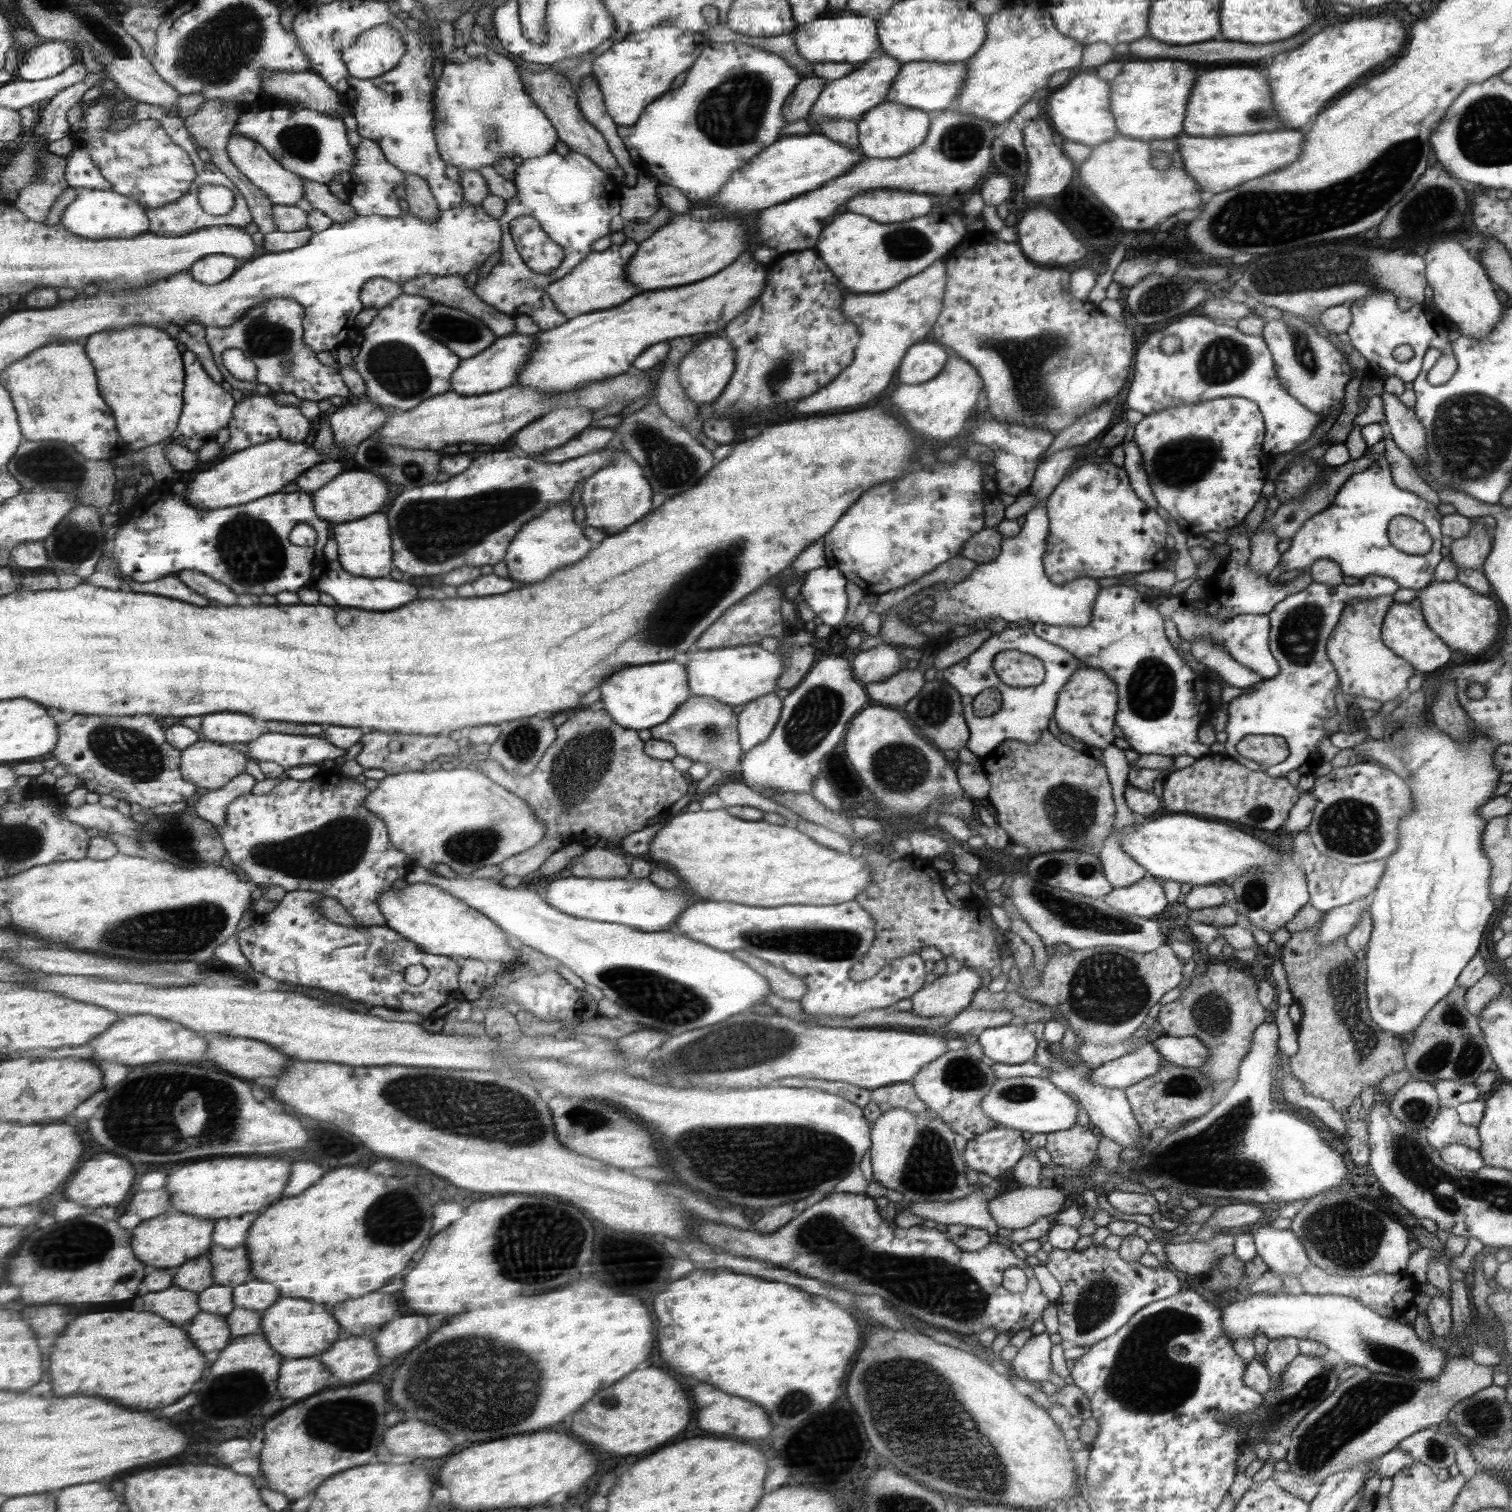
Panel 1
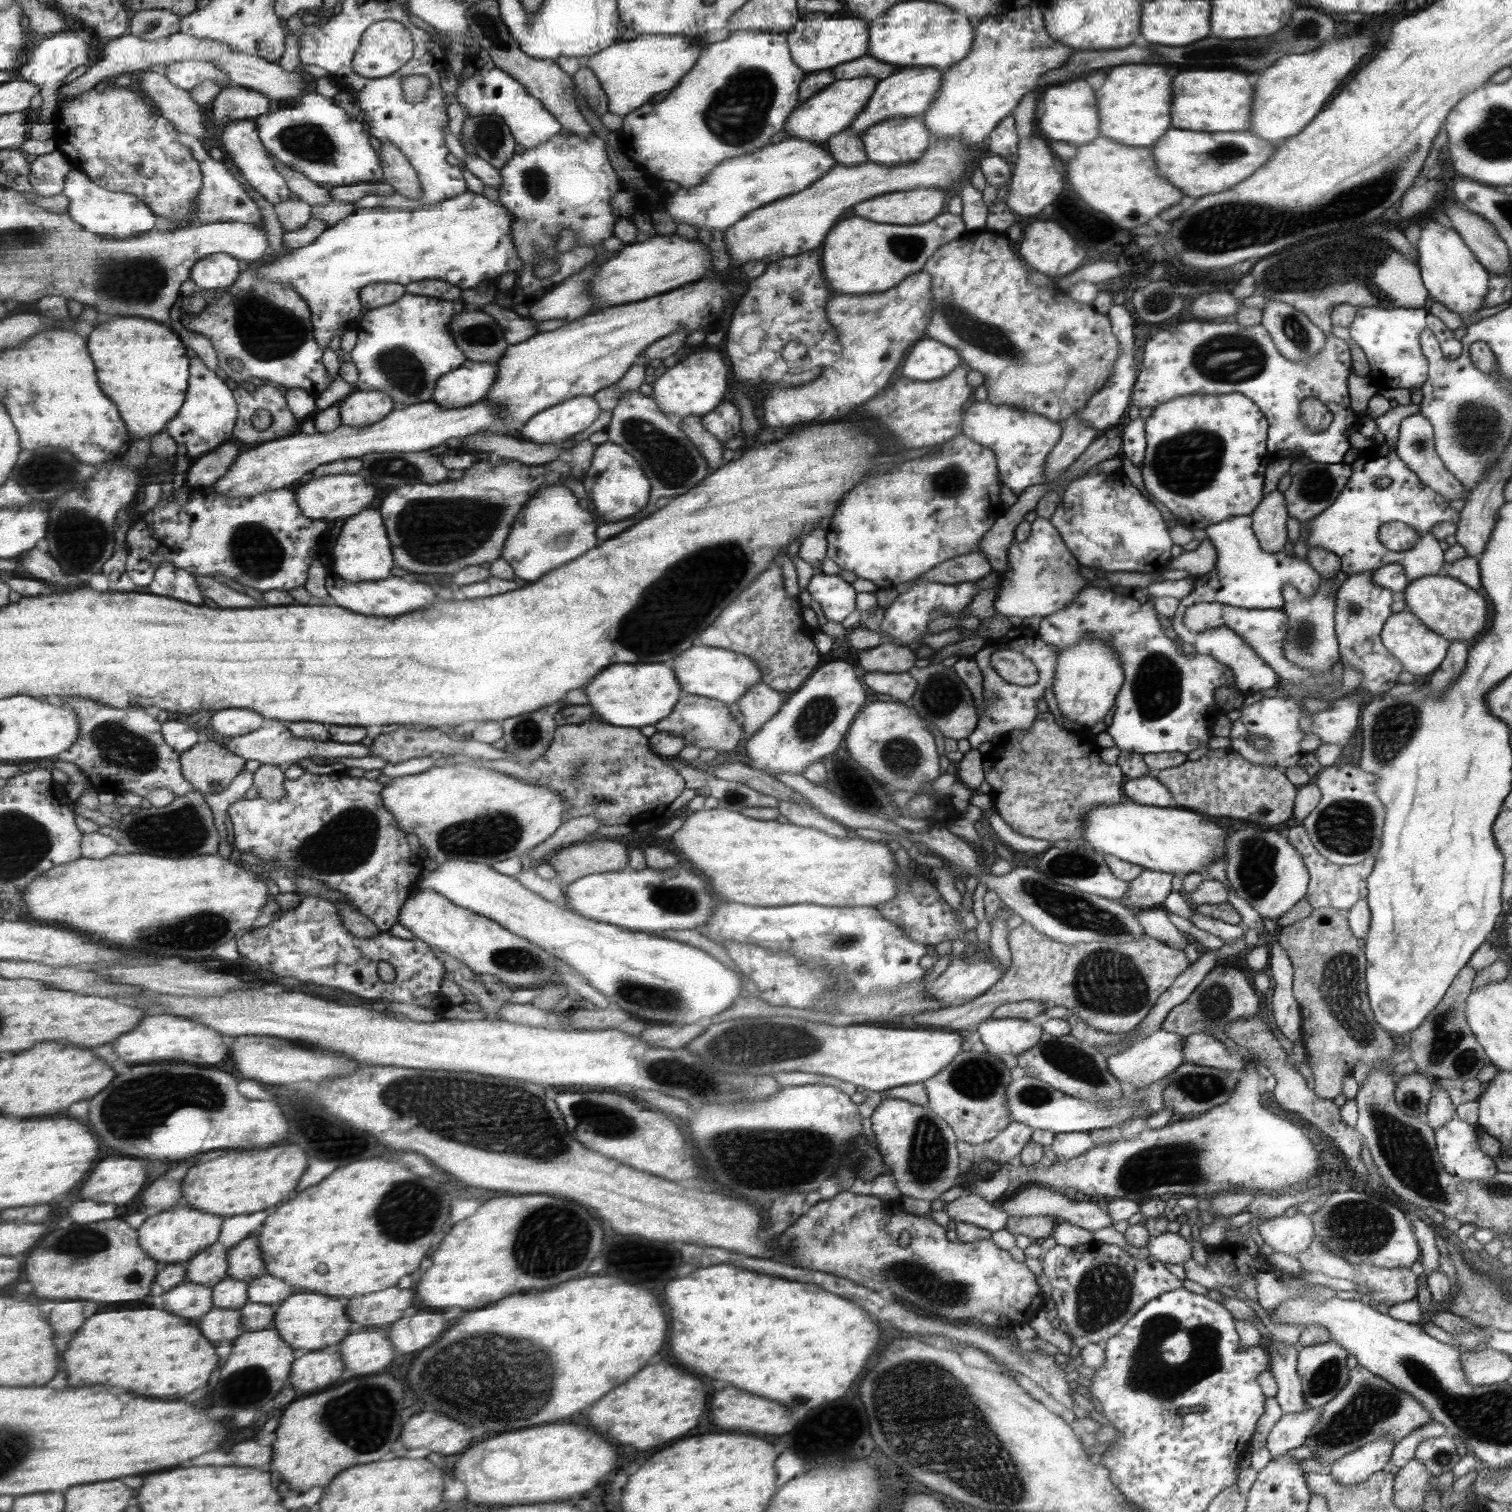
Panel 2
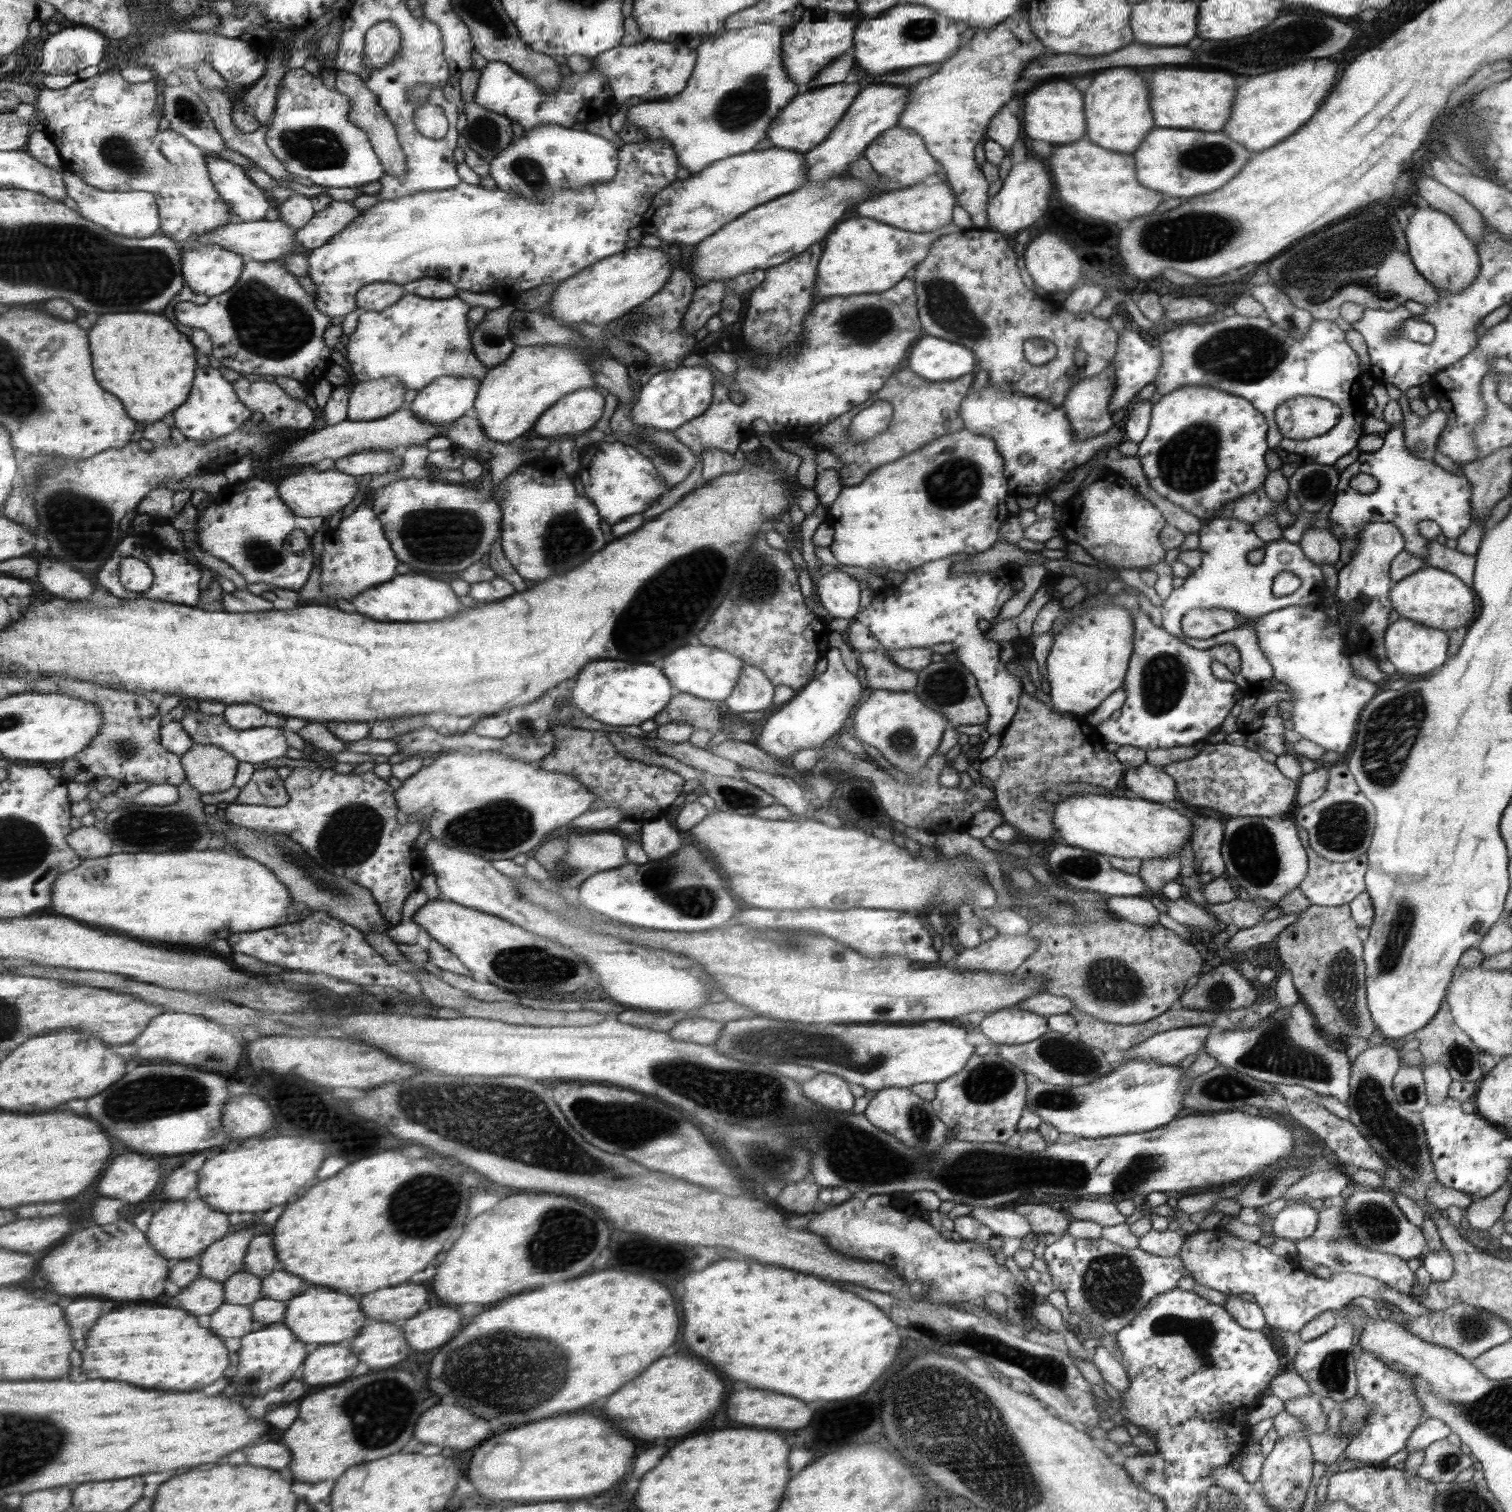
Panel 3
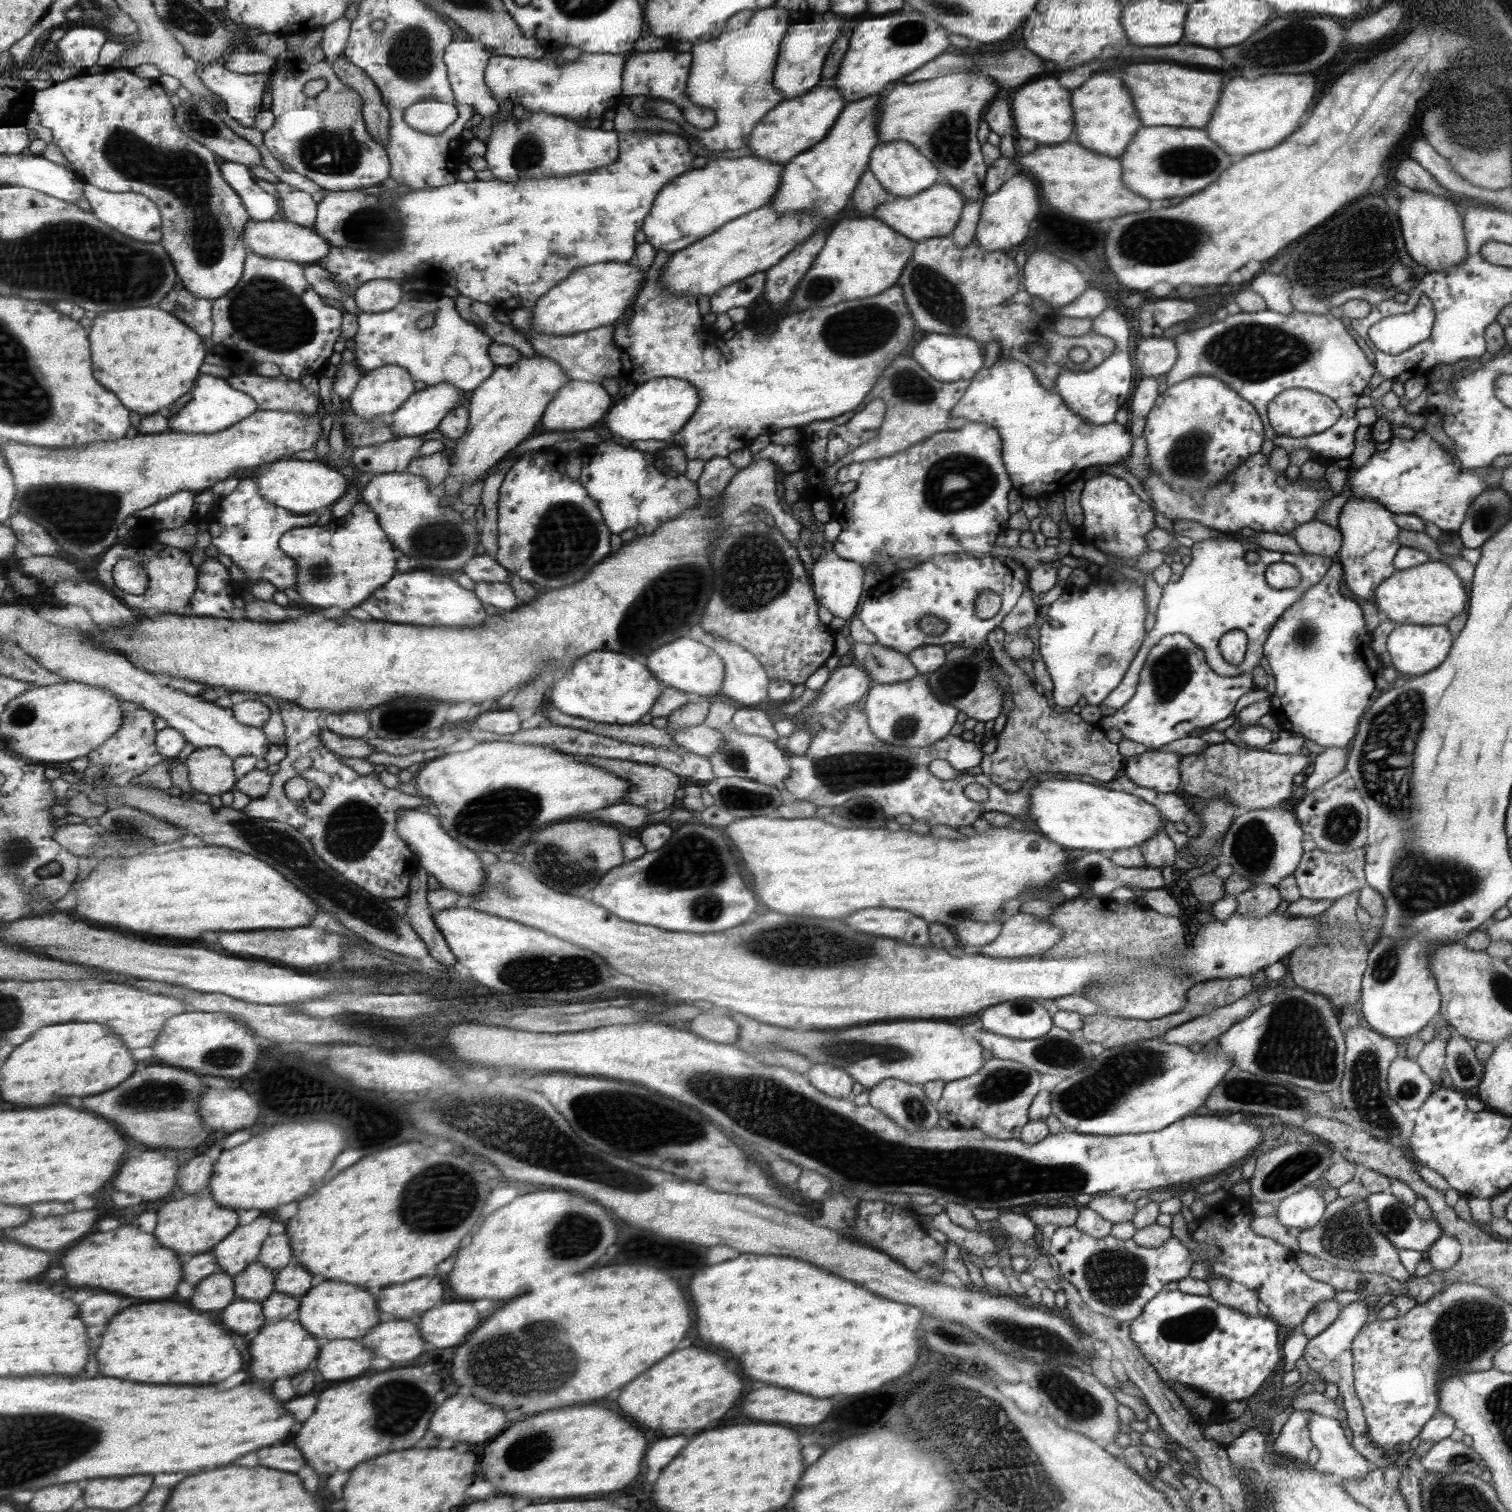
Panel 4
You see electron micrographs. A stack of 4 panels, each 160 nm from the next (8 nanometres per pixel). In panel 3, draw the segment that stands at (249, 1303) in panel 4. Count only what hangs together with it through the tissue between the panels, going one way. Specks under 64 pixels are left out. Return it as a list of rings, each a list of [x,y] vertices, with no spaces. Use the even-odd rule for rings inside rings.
[[[223,1303],[211,1318],[211,1330],[221,1338],[243,1338],[257,1330],[250,1306]]]

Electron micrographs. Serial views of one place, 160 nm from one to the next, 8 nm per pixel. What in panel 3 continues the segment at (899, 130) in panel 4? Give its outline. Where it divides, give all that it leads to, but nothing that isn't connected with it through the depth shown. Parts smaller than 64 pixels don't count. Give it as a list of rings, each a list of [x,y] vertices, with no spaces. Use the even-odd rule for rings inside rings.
[[[1021,10],[1017,14],[1013,13],[1013,18],[1009,16],[1005,22],[1001,22],[1001,26],[991,26],[987,30],[974,29],[974,35],[963,44],[961,50],[957,50],[953,58],[949,58],[949,62],[943,62],[936,73],[921,78],[908,89],[908,104],[901,113],[897,126],[920,134],[928,153],[941,162],[947,182],[952,186],[952,193],[956,197],[956,204],[970,216],[973,229],[985,229],[988,225],[987,206],[990,199],[990,184],[975,162],[974,148],[981,140],[985,140],[984,135],[987,135],[992,118],[1003,109],[1007,100],[1011,100],[1015,82],[1019,80],[1019,74],[1026,64],[1043,54],[1045,48],[1029,28],[1028,12]]]

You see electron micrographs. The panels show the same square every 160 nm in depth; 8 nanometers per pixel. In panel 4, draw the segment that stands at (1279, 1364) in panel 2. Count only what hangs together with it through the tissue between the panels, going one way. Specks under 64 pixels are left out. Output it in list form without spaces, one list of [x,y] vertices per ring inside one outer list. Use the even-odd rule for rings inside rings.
[[[1317,1413],[1308,1414],[1308,1434],[1310,1435],[1312,1446],[1319,1452],[1319,1460],[1315,1463],[1312,1470],[1330,1472],[1335,1479],[1358,1479],[1367,1474],[1372,1467],[1369,1462],[1361,1455],[1357,1454],[1354,1447],[1345,1439],[1343,1429],[1339,1425],[1339,1420],[1326,1417]]]

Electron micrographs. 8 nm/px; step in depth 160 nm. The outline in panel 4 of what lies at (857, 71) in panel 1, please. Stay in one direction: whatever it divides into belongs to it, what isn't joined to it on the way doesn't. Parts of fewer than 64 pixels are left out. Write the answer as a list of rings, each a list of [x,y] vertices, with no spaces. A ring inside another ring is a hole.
[[[831,83],[817,84],[817,86],[809,89],[807,93],[803,93],[800,97],[782,100],[775,108],[765,114],[752,130],[746,148],[753,150],[753,154],[751,154],[753,157],[759,157],[784,166],[797,153],[803,153],[827,136],[829,129],[835,124],[836,118],[843,112],[844,105],[844,98],[838,93],[835,86]]]

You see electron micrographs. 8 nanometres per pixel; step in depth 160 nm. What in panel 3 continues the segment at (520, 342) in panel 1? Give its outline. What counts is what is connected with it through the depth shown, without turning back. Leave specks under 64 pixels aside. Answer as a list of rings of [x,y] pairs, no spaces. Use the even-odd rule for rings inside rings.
[[[452,376],[436,378],[432,385],[418,393],[409,409],[426,421],[447,426],[474,408],[482,384],[482,380],[477,379]]]

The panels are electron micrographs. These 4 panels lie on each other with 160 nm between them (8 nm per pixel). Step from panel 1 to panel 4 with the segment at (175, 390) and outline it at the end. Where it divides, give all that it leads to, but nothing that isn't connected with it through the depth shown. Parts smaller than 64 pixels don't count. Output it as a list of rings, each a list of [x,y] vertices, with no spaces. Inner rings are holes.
[[[159,308],[103,312],[91,332],[97,380],[109,386],[129,410],[150,416],[193,390],[209,353],[203,339],[179,318]]]

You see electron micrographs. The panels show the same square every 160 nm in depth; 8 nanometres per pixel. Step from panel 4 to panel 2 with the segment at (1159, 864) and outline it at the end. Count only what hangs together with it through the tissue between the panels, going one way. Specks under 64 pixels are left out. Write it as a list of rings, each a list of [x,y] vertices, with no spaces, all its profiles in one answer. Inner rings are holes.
[[[1143,869],[1137,879],[1129,882],[1128,892],[1117,899],[1128,909],[1160,908],[1170,893],[1173,875]]]

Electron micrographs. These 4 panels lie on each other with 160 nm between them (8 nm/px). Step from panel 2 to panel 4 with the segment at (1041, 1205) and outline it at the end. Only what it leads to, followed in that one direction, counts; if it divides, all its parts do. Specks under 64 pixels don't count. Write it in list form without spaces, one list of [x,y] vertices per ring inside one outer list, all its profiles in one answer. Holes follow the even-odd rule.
[[[1107,1196],[1093,1198],[1085,1205],[1087,1209],[1099,1214],[1101,1219],[1113,1224],[1129,1222],[1136,1213],[1134,1202],[1125,1201],[1124,1197]]]

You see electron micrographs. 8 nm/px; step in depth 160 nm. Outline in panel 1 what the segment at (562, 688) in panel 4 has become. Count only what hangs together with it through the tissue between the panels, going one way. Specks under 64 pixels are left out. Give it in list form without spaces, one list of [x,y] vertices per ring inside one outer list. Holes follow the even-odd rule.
[[[657,662],[633,666],[615,674],[603,686],[603,700],[613,720],[628,730],[651,730],[667,722],[692,695],[688,666],[683,662]]]

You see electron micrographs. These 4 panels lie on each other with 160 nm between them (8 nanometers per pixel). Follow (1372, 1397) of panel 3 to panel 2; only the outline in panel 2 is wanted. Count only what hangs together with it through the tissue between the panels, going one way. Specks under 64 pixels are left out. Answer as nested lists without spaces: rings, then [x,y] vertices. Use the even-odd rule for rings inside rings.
[[[1377,1438],[1327,1465],[1327,1472],[1341,1486],[1359,1484],[1387,1464],[1394,1446],[1387,1438]]]

